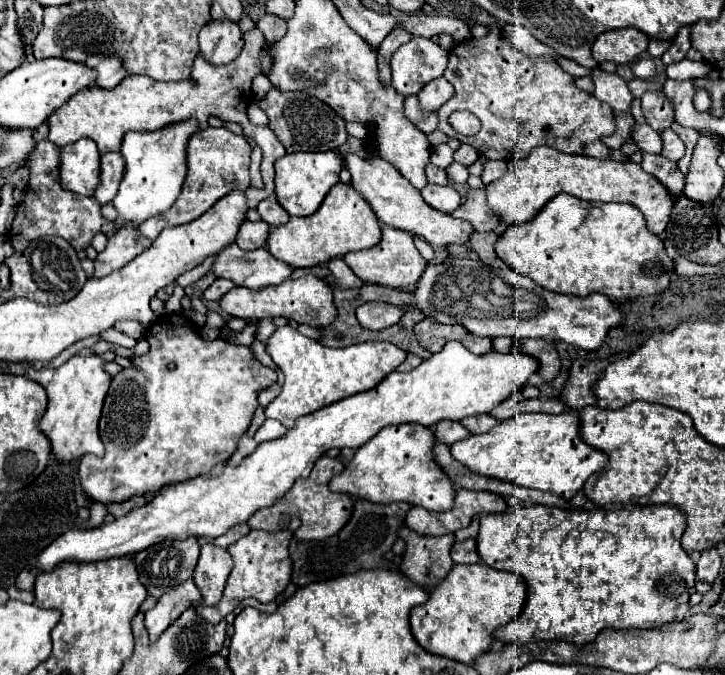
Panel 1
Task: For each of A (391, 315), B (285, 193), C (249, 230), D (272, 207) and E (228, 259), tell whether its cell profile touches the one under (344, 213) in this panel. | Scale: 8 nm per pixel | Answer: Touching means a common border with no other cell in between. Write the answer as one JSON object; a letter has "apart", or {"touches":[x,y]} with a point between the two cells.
{"A":"apart","B":{"touches":[319,206]},"C":{"touches":[267,238]},"D":{"touches":[282,224]},"E":{"touches":[278,258]}}

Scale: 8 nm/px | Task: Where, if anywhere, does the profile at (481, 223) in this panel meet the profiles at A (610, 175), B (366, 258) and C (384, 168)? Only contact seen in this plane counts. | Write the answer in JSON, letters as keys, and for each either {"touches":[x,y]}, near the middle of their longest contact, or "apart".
{"A":{"touches":[489,206]},"B":"apart","C":{"touches":[464,220]}}

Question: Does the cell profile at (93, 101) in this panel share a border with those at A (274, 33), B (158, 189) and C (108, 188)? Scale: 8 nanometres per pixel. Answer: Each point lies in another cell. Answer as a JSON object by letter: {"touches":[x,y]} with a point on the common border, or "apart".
{"A":{"touches":[262,34]},"B":{"touches":[159,128]},"C":{"touches":[110,151]}}

